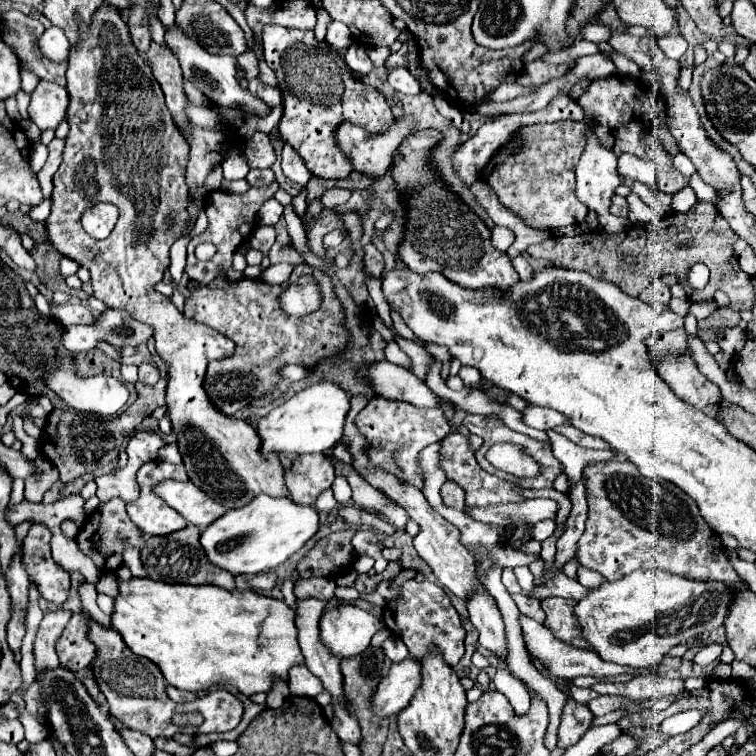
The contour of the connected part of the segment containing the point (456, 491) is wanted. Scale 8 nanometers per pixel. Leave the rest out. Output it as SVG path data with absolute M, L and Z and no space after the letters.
M448 479L440 493L442 493L442 501L446 505L450 505L454 509L464 509L464 489L460 489L460 485L456 485Z

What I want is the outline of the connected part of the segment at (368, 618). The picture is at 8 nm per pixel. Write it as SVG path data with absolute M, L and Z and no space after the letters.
M352 605L330 609L320 619L322 641L340 659L362 653L370 645L372 635L382 627L378 617Z

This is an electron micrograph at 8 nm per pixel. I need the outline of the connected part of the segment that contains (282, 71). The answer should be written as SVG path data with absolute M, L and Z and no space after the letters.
M266 25L262 29L262 45L264 59L276 73L278 89L282 93L284 113L278 125L282 139L294 147L312 175L324 179L348 179L352 165L340 147L336 147L336 127L348 119L348 123L356 123L358 127L364 127L364 131L388 131L388 127L396 123L396 117L384 95L372 85L356 79L340 51L332 49L326 41L320 43L314 37L314 31Z

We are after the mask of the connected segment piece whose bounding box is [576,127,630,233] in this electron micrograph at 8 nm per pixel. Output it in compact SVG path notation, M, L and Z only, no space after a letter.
M588 127L584 137L586 137L584 153L582 153L582 157L578 161L578 167L576 167L576 195L588 209L598 213L600 229L610 231L610 233L612 231L624 231L624 229L630 227L630 221L622 219L622 217L614 217L608 211L610 199L614 195L614 189L620 185L620 177L618 177L618 171L616 171L616 155L612 151L608 151L602 143L598 143L596 133L592 131L592 127Z

